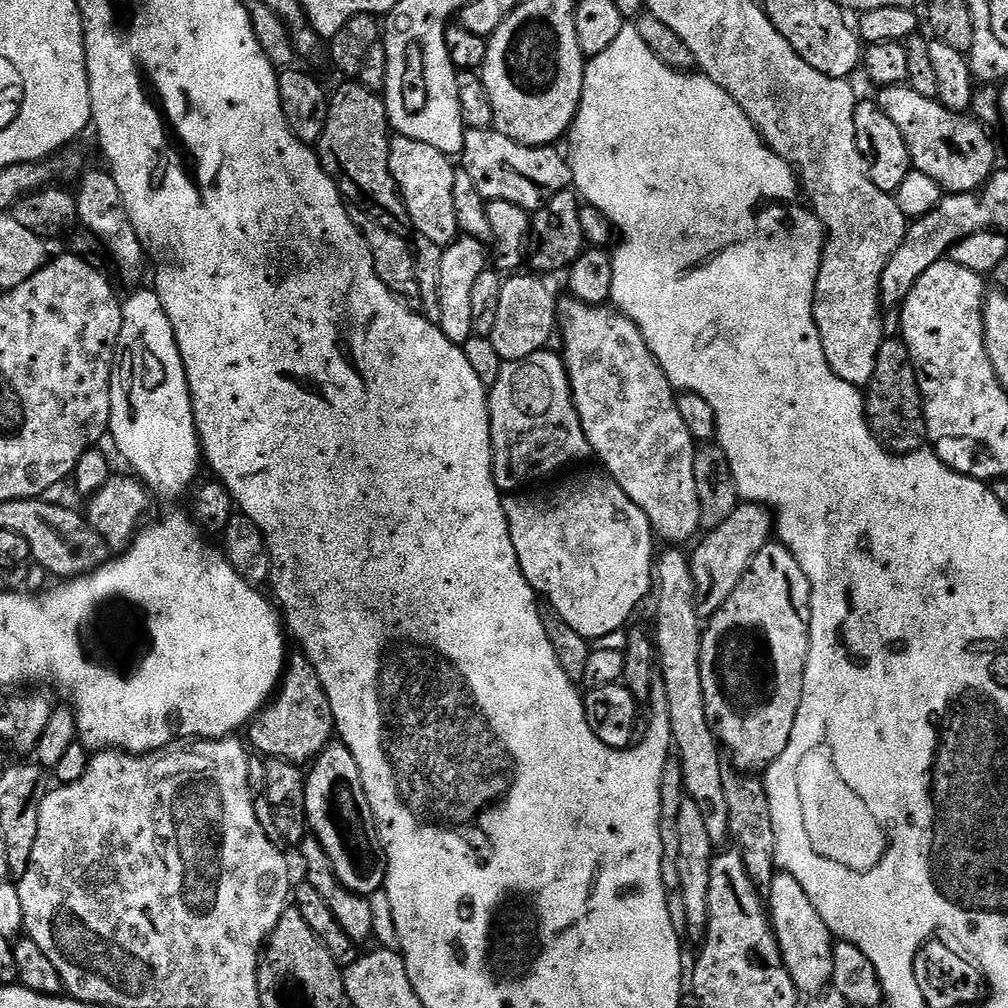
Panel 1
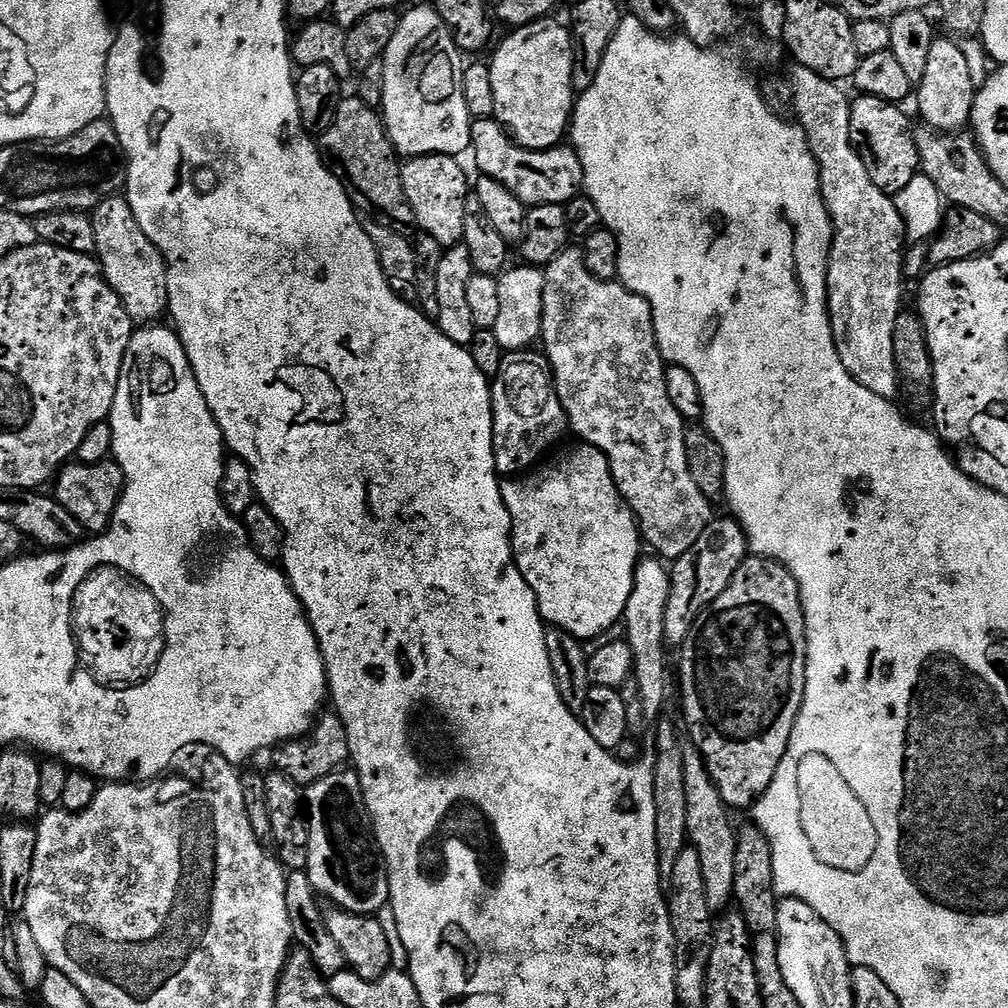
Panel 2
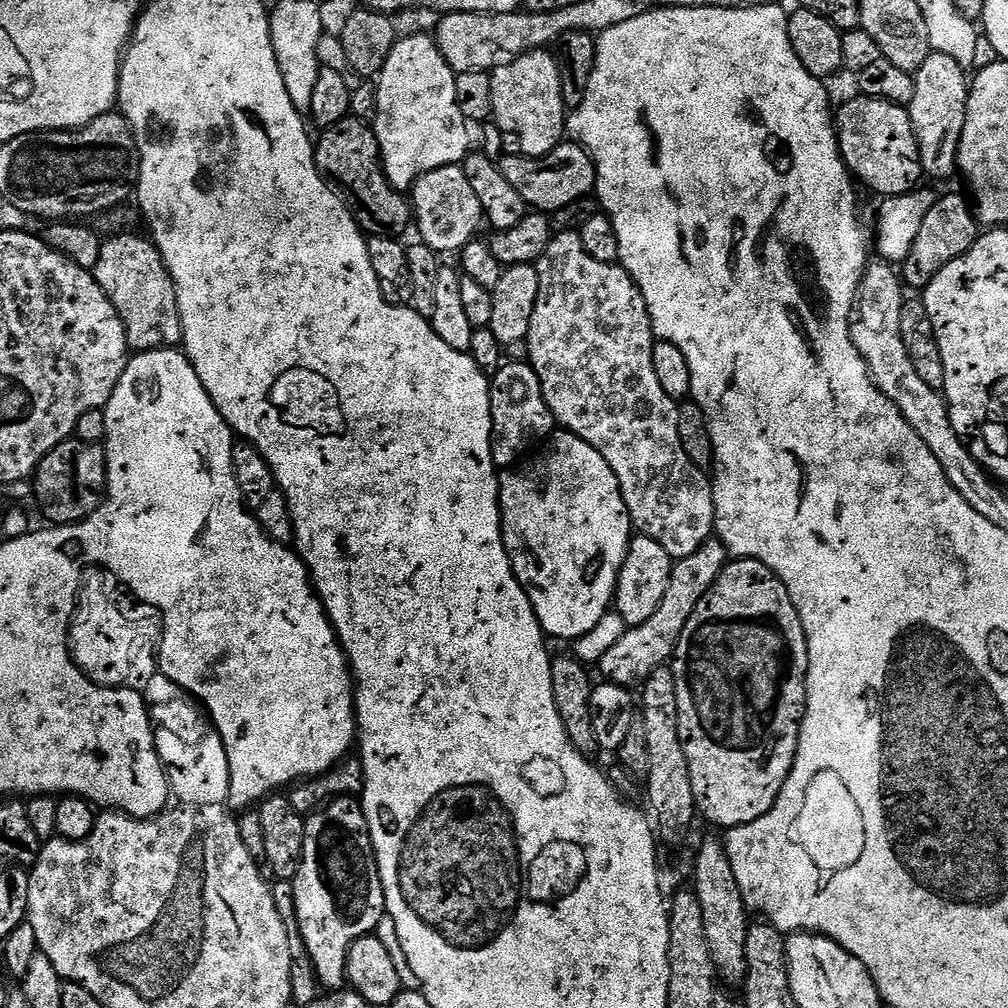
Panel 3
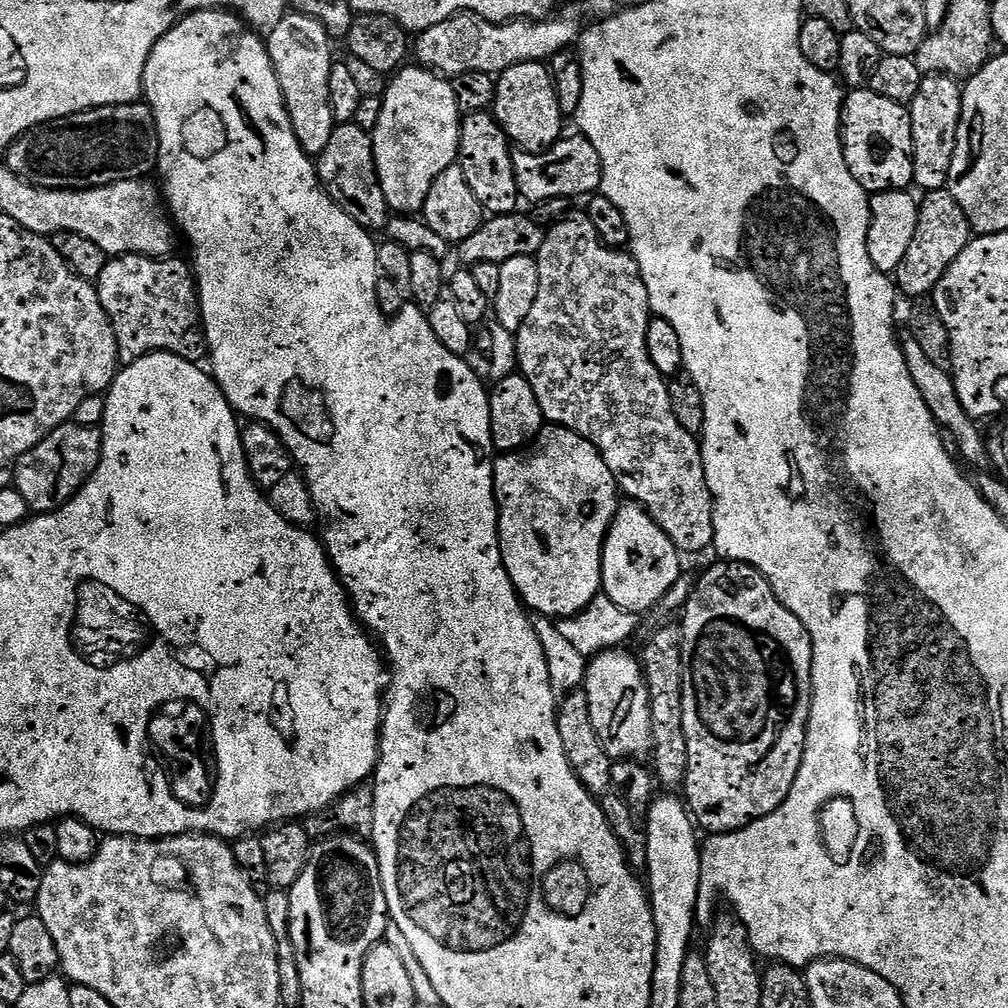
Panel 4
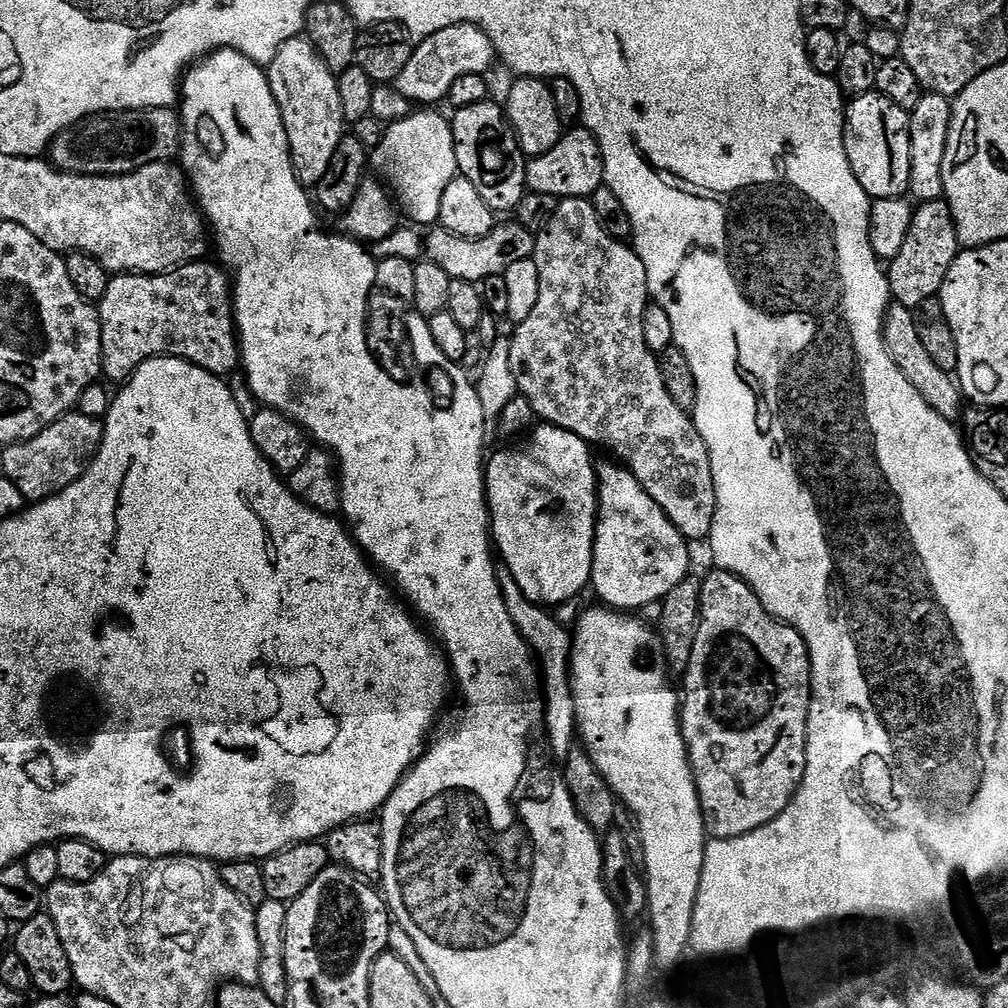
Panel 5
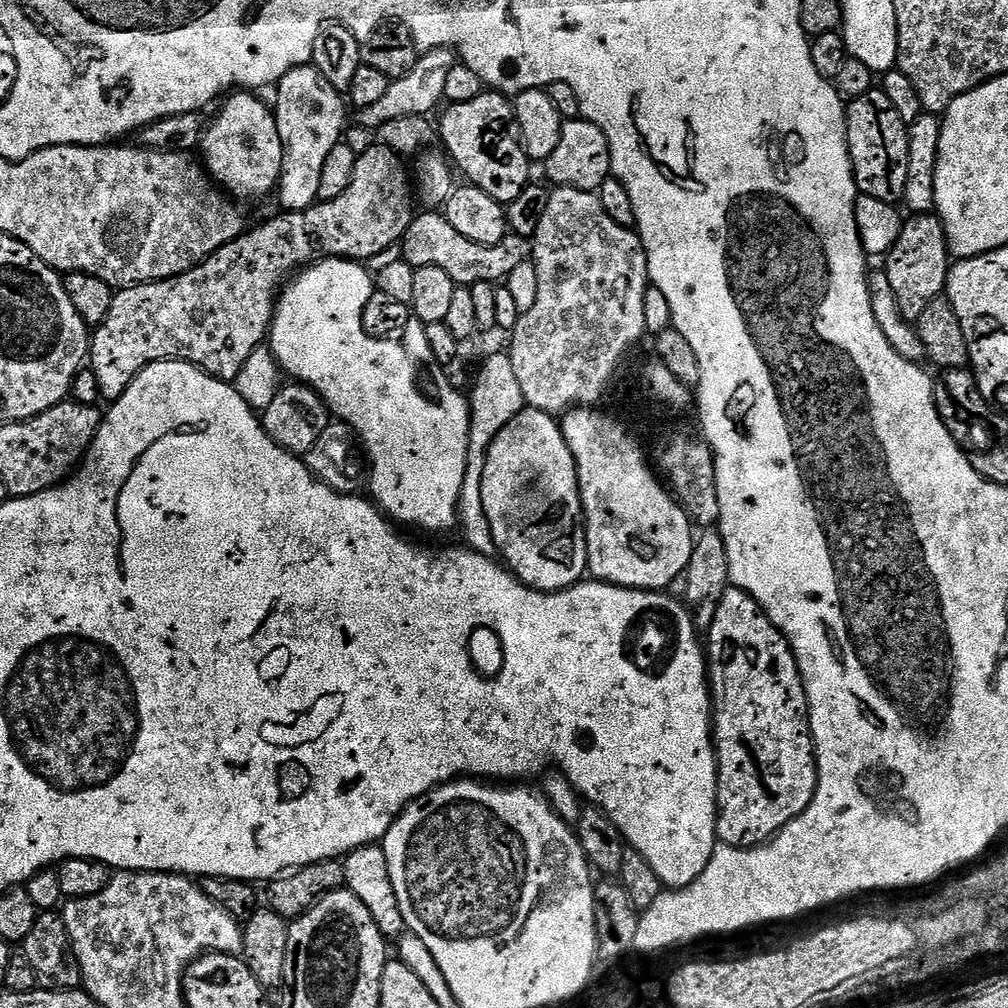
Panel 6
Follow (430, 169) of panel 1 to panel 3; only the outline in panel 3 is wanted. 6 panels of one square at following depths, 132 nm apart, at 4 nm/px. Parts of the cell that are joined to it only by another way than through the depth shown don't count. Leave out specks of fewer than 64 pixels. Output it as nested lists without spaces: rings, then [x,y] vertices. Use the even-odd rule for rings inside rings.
[[[458,164],[442,166],[438,170],[430,170],[430,174],[422,174],[422,178],[418,178],[418,182],[410,189],[410,203],[415,231],[420,231],[419,239],[437,254],[460,253],[481,235],[480,227],[486,224],[482,202],[478,202],[463,167]]]

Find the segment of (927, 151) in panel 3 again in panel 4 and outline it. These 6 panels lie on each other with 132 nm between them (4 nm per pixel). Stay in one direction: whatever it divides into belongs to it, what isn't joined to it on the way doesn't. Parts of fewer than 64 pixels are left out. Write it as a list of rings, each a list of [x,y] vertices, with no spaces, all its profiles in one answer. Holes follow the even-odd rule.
[[[925,76],[922,86],[918,86],[918,94],[914,94],[908,113],[912,119],[912,161],[914,174],[912,184],[920,187],[921,193],[939,192],[947,189],[950,178],[950,162],[954,162],[954,146],[958,142],[958,122],[962,114],[962,98],[964,90],[961,81],[953,76]]]

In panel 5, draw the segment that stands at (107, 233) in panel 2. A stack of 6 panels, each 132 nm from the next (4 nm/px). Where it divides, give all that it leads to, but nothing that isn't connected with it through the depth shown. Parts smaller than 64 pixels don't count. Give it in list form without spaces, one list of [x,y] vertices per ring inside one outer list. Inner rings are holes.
[[[204,263],[182,264],[155,274],[116,274],[109,279],[106,294],[98,301],[102,338],[100,362],[105,381],[127,381],[138,366],[148,360],[157,360],[159,356],[188,360],[194,366],[221,378],[227,377],[227,372],[232,372],[235,368],[237,371],[240,346],[236,335],[234,292],[230,287],[230,276],[223,267],[215,263]]]

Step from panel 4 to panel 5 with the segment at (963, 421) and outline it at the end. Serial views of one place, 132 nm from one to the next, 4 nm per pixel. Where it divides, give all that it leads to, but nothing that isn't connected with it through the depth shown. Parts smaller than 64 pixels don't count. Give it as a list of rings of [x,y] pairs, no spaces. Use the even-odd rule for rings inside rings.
[[[895,302],[889,303],[884,315],[884,341],[894,366],[898,366],[898,370],[902,370],[902,374],[906,374],[906,382],[910,382],[910,386],[914,386],[914,390],[918,390],[918,394],[922,394],[922,398],[926,398],[926,406],[930,406],[930,410],[934,410],[934,414],[942,414],[942,418],[953,422],[959,421],[965,411],[965,397],[962,395],[960,385],[954,379],[953,373],[942,370],[942,366],[937,366],[930,358],[930,353],[922,346],[913,309]]]

